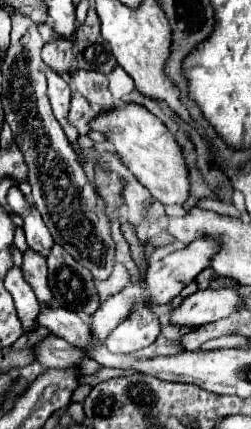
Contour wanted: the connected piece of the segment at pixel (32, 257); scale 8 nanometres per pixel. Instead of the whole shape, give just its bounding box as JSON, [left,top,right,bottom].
[23,250,51,304]

